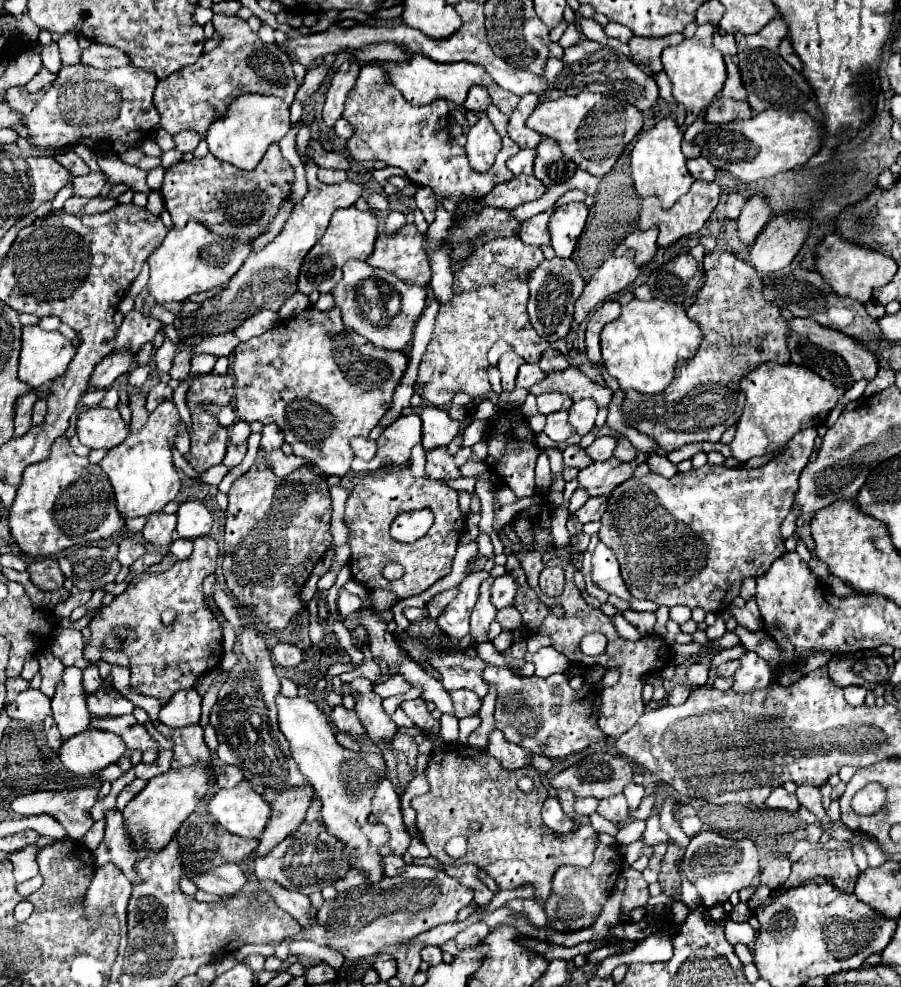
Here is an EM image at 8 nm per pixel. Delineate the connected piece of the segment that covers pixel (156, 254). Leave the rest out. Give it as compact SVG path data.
M190 220L182 230L172 228L166 234L164 242L148 258L150 296L158 304L184 302L196 292L226 284L252 252L252 242L254 240L244 240L244 244L240 244L240 240L224 240L222 236L212 234L206 224L200 224L196 220Z

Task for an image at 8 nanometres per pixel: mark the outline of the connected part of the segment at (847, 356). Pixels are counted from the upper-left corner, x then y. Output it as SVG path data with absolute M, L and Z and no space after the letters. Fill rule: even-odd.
M792 318L788 322L788 328L790 328L788 350L790 350L792 364L800 364L804 368L810 366L810 370L814 370L818 376L822 376L824 380L830 380L838 388L846 388L846 390L862 378L872 380L876 376L876 372L878 372L876 356L872 352L864 350L854 338L850 338L838 330L820 326L820 324L816 324L816 320L808 320L808 318Z

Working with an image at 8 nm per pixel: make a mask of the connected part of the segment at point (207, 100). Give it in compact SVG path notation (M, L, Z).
M214 14L212 24L216 32L222 34L220 46L208 54L202 54L192 66L180 68L176 74L168 76L156 86L154 104L160 112L162 128L168 134L178 134L180 130L196 130L204 136L208 126L228 110L230 102L246 92L278 96L286 104L292 104L294 100L298 82L294 80L292 60L288 54L280 52L276 44L260 42L258 34L250 30L248 22L236 14Z

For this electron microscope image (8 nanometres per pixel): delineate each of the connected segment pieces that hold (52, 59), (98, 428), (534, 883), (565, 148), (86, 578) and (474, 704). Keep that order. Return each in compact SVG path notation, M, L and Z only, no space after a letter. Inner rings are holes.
M54 40L52 44L42 46L40 56L42 56L44 66L46 66L50 72L58 72L58 70L62 68L62 60L60 60L60 54L58 54L58 44L56 44L56 40Z
M88 408L78 414L76 434L80 442L90 450L110 450L128 436L128 424L122 420L116 408Z
M444 744L434 750L426 766L426 776L430 792L412 798L412 808L416 810L420 840L428 846L432 858L454 866L476 864L496 880L500 890L514 890L528 884L534 888L534 900L542 906L552 894L552 876L556 868L566 864L588 866L594 860L598 834L592 826L580 826L576 836L564 836L552 832L542 822L540 810L548 792L536 770L522 768L508 772L484 750ZM472 822L480 822L482 830L470 834ZM458 834L468 836L468 852L454 860L446 854L444 846Z
M582 92L578 96L564 96L558 100L546 100L526 120L528 128L540 132L546 138L558 142L564 156L568 156L578 168L592 176L604 176L612 170L626 144L642 130L640 110L628 102L620 102L612 96Z
M92 544L74 546L60 554L58 562L64 576L80 590L96 590L108 582L114 582L120 572L120 562L116 560L118 544L108 548L98 548Z
M456 690L450 694L452 696L452 704L454 704L454 716L456 718L466 718L466 716L474 716L478 714L482 700L470 692L470 690Z

